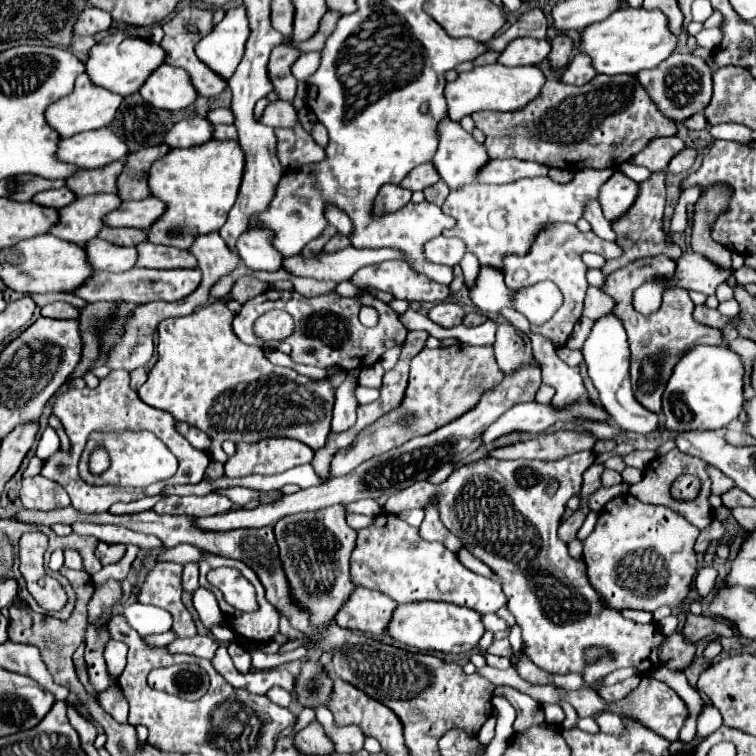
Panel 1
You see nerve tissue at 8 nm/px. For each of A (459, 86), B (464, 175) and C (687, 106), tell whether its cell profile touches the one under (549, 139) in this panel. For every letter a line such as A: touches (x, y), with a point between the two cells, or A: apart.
A: touches (511, 110)
B: touches (486, 151)
C: touches (654, 102)

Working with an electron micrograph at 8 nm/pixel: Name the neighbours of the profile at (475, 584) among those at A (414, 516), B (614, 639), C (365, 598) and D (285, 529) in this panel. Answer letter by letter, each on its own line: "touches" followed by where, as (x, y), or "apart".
A: touches (407, 522)
B: touches (501, 589)
C: touches (379, 591)
D: touches (353, 548)

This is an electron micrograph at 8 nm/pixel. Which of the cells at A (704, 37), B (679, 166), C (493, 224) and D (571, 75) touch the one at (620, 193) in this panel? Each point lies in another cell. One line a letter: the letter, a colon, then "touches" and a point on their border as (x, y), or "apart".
A: apart
B: apart
C: touches (605, 182)
D: apart

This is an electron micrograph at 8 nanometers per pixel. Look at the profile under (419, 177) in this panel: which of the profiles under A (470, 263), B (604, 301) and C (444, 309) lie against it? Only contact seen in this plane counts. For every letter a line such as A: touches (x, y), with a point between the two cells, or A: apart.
A: apart
B: apart
C: apart

